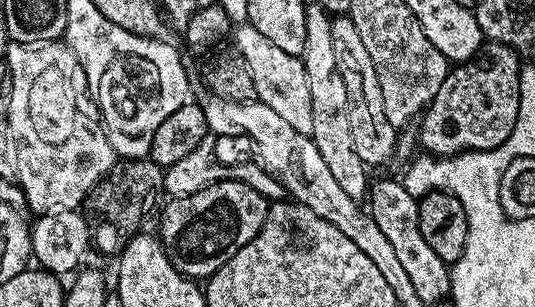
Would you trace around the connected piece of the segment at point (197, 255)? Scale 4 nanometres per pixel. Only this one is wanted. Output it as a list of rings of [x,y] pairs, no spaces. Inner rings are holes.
[[[216,182],[191,196],[174,198],[161,214],[159,237],[171,264],[194,280],[207,280],[259,232],[270,203],[242,182]]]

